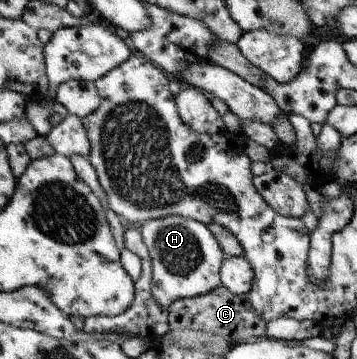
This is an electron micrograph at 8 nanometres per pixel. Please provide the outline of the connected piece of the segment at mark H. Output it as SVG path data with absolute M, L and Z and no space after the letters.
M172 215L144 222L139 232L152 258L152 294L162 308L169 308L180 298L208 294L221 285L221 266L226 255L208 225Z

